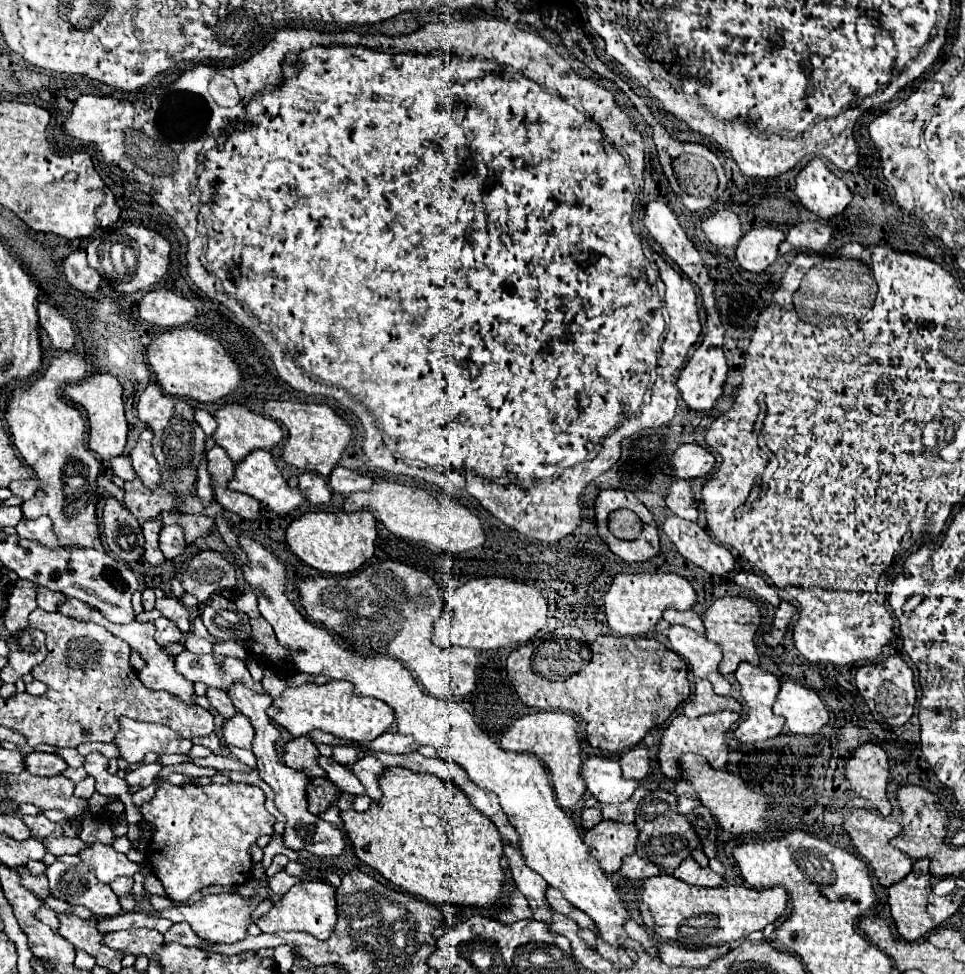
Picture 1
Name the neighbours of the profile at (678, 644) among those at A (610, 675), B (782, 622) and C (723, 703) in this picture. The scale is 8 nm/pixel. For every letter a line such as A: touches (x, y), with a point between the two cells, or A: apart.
A: touches (681, 658)
B: apart
C: touches (712, 686)

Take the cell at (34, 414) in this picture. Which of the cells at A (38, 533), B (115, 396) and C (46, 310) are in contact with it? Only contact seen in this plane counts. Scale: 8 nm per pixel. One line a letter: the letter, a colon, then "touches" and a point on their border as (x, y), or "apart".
A: touches (52, 526)
B: touches (84, 415)
C: touches (65, 350)

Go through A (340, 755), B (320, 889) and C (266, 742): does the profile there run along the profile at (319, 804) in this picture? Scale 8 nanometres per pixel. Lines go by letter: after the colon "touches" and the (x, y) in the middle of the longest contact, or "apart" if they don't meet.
A: apart
B: apart
C: touches (307, 800)

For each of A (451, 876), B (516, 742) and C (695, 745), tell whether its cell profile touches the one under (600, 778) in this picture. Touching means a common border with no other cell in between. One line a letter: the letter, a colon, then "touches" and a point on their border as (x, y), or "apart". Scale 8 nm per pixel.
A: apart
B: touches (583, 776)
C: apart

